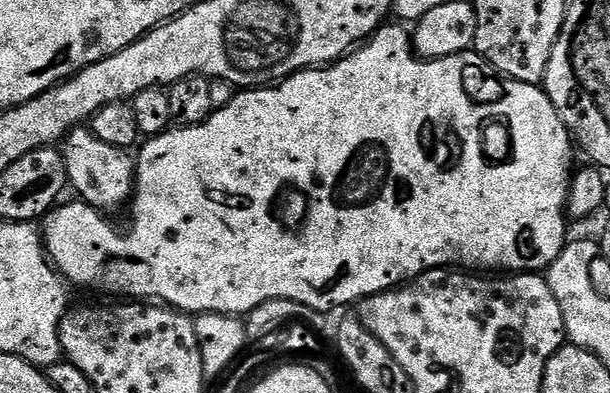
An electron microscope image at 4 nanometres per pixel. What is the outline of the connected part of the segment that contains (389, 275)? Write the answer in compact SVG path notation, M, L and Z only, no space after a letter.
M383 24L383 25L381 25L381 26L379 26L379 27L378 27L378 29L377 29L377 30L375 30L375 31L374 31L374 33L373 33L373 34L371 34L371 35L370 35L370 37L369 37L369 39L368 39L368 40L367 40L367 41L365 41L365 42L363 42L363 43L361 43L361 45L359 45L359 46L358 46L358 47L357 47L357 48L355 48L355 49L353 49L353 50L351 50L351 51L350 51L350 53L349 53L349 54L347 54L347 55L345 55L345 56L343 56L343 57L341 57L341 58L339 58L339 59L338 59L338 61L337 61L337 62L335 62L335 63L333 63L333 64L330 64L330 65L327 65L327 66L326 66L326 67L325 67L325 68L311 68L311 69L309 69L309 70L302 70L302 71L300 71L300 73L298 73L298 74L293 74L293 76L291 76L291 77L290 77L290 78L284 78L284 79L282 79L282 81L281 81L281 82L279 82L279 83L277 83L277 84L271 84L271 85L269 85L269 86L263 86L263 87L261 87L261 88L246 88L246 89L243 89L243 90L242 90L242 91L241 91L241 92L238 92L238 93L235 93L235 95L234 95L234 99L233 99L233 100L232 100L232 104L228 104L228 105L227 105L227 106L225 106L225 107L224 107L224 108L220 108L220 109L219 109L219 110L215 110L215 111L214 111L214 113L213 113L213 114L211 114L211 115L210 115L210 118L209 118L209 119L208 119L208 120L207 120L207 122L201 122L201 124L199 124L199 125L198 125L198 126L178 126L178 127L177 127L177 128L171 128L171 129L168 129L168 130L166 130L166 131L164 131L164 133L162 133L162 134L155 134L155 135L153 135L153 136L150 136L150 137L147 137L147 138L146 138L146 139L145 139L145 141L143 141L143 142L142 142L142 143L141 143L141 146L142 146L142 145L143 145L143 146L142 146L142 151L140 151L140 152L139 152L139 151L137 151L137 154L136 154L136 185L135 185L135 187L134 187L134 189L133 189L133 191L132 191L132 201L131 201L131 202L130 202L130 203L129 203L129 206L128 206L128 211L129 211L129 210L130 210L130 227L128 227L128 228L127 228L127 230L117 230L117 228L116 228L116 227L114 227L114 226L113 226L113 224L112 224L112 223L110 223L110 222L109 222L109 220L108 220L108 219L106 219L106 218L109 218L109 217L107 217L107 215L106 215L106 214L105 214L105 213L103 213L103 211L101 211L101 210L93 210L93 209L92 209L92 207L90 207L90 205L89 205L89 204L88 204L88 203L86 203L86 202L83 202L83 201L81 201L81 200L73 200L73 201L74 201L74 202L70 202L70 203L68 203L68 204L67 204L67 206L62 206L62 205L59 205L59 206L58 206L58 207L57 207L57 208L55 208L55 209L53 209L53 210L51 210L51 211L50 211L50 213L49 213L49 215L48 215L48 217L47 217L47 218L46 218L46 219L45 219L45 222L44 222L44 225L46 225L46 230L45 230L45 226L44 226L44 249L45 249L45 251L46 251L46 253L47 253L47 255L48 255L48 257L49 257L49 259L50 259L50 261L51 261L51 263L52 263L52 265L53 265L53 267L54 267L54 269L55 269L55 270L57 270L57 271L58 271L58 273L59 273L59 274L61 274L61 275L62 275L62 277L63 277L63 279L65 279L65 281L66 281L66 282L67 282L67 283L69 283L69 285L70 285L70 286L71 286L71 287L74 287L74 286L83 286L83 288L84 288L84 289L86 289L86 290L103 290L103 292L104 292L104 293L106 293L106 294L118 294L118 295L114 295L114 296L121 296L121 297L122 297L122 298L123 298L123 299L126 299L126 300L157 300L157 301L158 301L158 302L159 302L159 303L162 303L162 304L165 304L165 305L167 305L167 306L173 306L173 307L174 307L174 309L175 309L175 310L180 310L180 311L182 311L182 313L184 313L184 314L189 314L189 315L191 315L191 316L197 316L197 315L199 315L199 314L233 314L233 315L235 315L235 316L245 316L245 315L247 315L247 314L251 314L251 313L252 313L252 311L254 311L254 310L255 310L255 309L256 309L256 307L257 307L257 306L259 306L259 305L260 305L260 304L264 304L264 303L265 303L265 302L267 302L267 301L268 301L268 300L296 300L296 301L297 301L297 302L299 302L299 303L300 303L300 304L304 304L304 305L305 305L305 306L307 306L307 307L308 307L308 308L316 308L316 309L317 309L317 310L325 310L325 311L327 311L327 310L338 310L338 309L339 309L339 308L343 308L343 307L342 307L342 306L350 306L350 305L351 305L351 306L350 306L350 307L353 307L353 306L354 306L354 305L355 305L355 304L357 304L357 303L359 303L359 302L361 302L361 301L362 301L362 299L363 299L363 298L371 298L371 297L372 297L372 296L373 296L373 294L382 294L382 293L383 293L383 292L384 292L384 291L386 291L386 290L392 290L392 289L395 289L395 288L397 288L397 287L399 287L399 286L401 286L401 285L403 285L403 284L405 284L405 283L407 283L407 282L409 282L409 281L411 281L411 280L413 280L413 279L415 279L415 278L419 278L419 276L420 276L420 275L421 275L421 274L423 274L423 273L424 273L424 272L425 272L425 270L436 270L436 269L439 269L439 268L469 268L469 269L470 269L470 270L471 270L471 271L474 271L474 272L542 272L542 271L545 271L545 269L546 269L546 267L547 267L547 266L550 266L550 265L551 265L551 264L552 264L552 260L556 260L556 256L560 256L560 252L561 252L561 251L562 251L562 250L563 250L563 249L564 249L564 248L565 248L565 246L566 246L566 244L567 244L567 241L568 241L568 235L566 235L566 222L567 222L567 223L568 223L568 215L567 215L567 213L566 213L566 202L567 202L567 201L568 201L568 199L570 199L570 179L571 179L571 177L572 177L572 167L573 167L573 166L574 166L574 165L575 165L575 163L574 163L574 164L573 164L573 162L574 162L574 154L575 154L575 155L576 155L576 146L575 146L575 143L574 143L574 142L573 142L573 141L572 141L572 139L571 139L571 137L570 137L570 132L569 132L569 130L567 130L567 128L566 128L566 126L565 126L565 124L563 124L563 122L562 122L562 121L561 121L561 120L560 120L560 116L559 116L559 115L558 115L558 113L557 113L557 112L556 112L556 108L555 108L555 107L554 107L554 105L553 105L553 104L552 104L552 100L551 100L551 99L550 99L550 97L549 97L549 96L547 96L547 94L546 94L546 92L545 92L545 89L543 89L543 87L542 87L542 86L541 86L541 85L537 85L537 86L533 86L533 85L532 85L532 84L524 84L524 83L523 83L523 82L517 82L517 80L516 80L516 79L515 79L515 78L507 78L507 77L505 77L505 76L499 76L499 75L498 75L498 74L497 74L497 73L495 73L495 71L494 71L494 70L493 70L493 69L492 69L492 67L491 67L491 66L489 66L489 65L488 65L488 64L487 64L487 62L486 62L486 61L484 61L484 59L482 59L482 58L481 58L481 57L480 57L480 56L479 56L479 54L475 54L475 53L473 53L473 52L467 52L467 53L465 53L465 54L453 54L453 55L452 55L452 56L448 56L448 57L447 57L447 58L435 58L435 59L433 59L433 60L415 60L415 58L416 58L416 55L415 55L415 52L414 52L414 48L413 48L413 45L412 45L412 34L411 34L411 31L410 31L410 30L409 30L409 29L407 29L407 27L406 27L406 26L405 26L405 25L402 25L402 24L397 24L397 25L398 25L398 26L390 26L390 25L391 25L391 24Z

